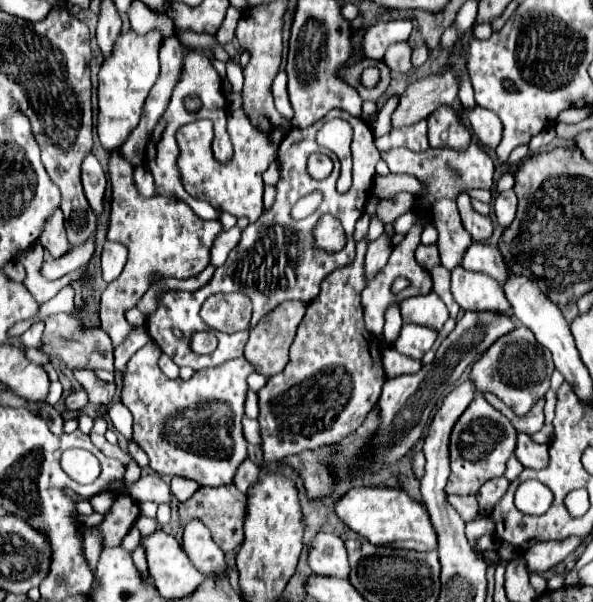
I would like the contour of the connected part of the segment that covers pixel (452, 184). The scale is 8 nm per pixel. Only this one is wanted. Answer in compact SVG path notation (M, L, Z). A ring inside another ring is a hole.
M471 143L467 151L453 151L453 149L427 149L423 153L413 153L409 149L389 149L381 153L381 159L387 163L391 173L407 173L415 175L425 185L425 199L433 207L435 201L447 197L457 199L459 193L463 193L469 187L479 189L491 189L493 185L493 159L485 149L481 149L477 143Z

